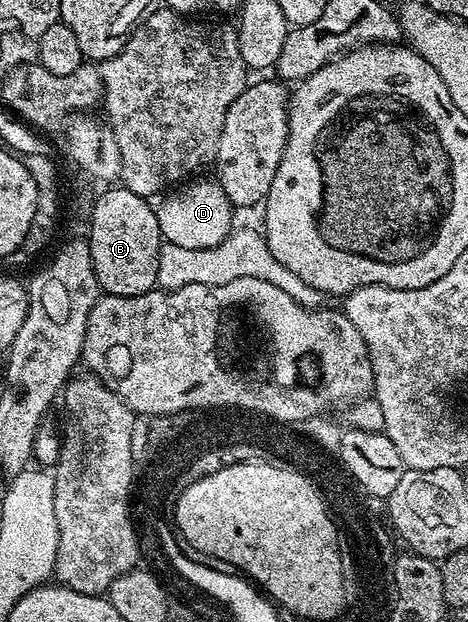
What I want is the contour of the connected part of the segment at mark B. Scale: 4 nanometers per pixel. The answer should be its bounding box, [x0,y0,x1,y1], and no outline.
[87,186,163,296]

